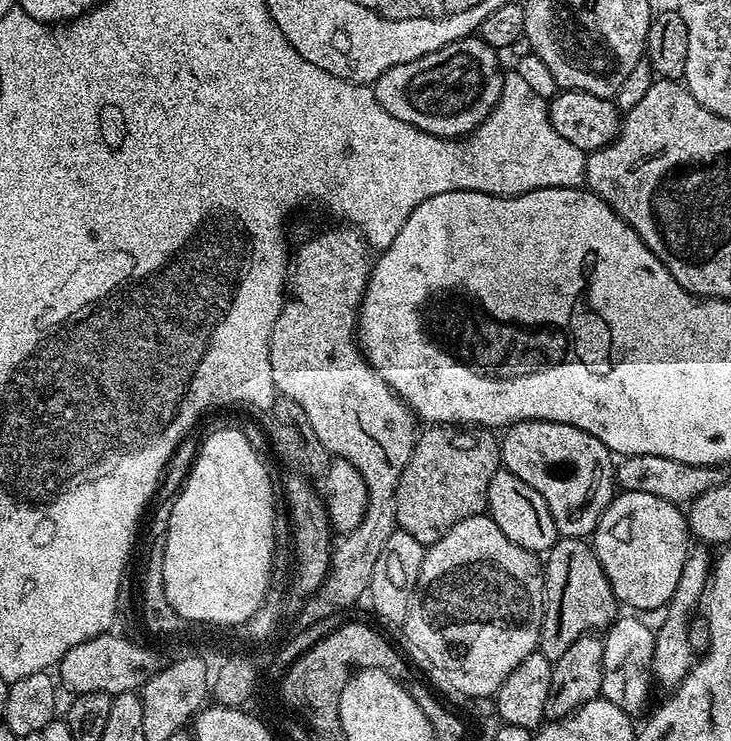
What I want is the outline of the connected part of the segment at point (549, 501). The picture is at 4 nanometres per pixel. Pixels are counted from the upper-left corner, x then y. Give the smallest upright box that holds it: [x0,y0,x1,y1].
[500,420,617,537]

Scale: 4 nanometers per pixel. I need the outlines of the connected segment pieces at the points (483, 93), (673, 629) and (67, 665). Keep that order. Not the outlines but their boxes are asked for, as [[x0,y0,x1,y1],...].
[[374,35,505,138],[652,546,714,690],[58,635,162,697]]

